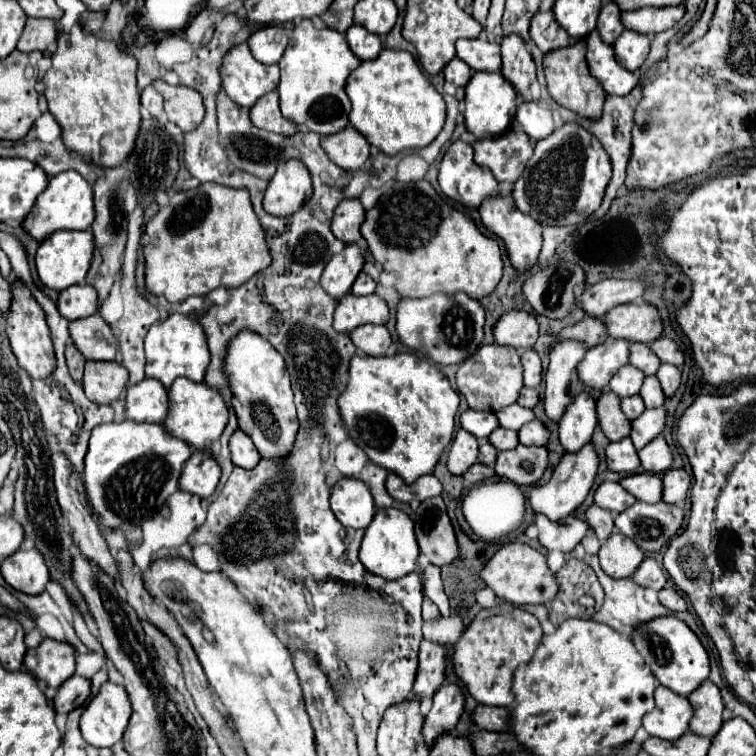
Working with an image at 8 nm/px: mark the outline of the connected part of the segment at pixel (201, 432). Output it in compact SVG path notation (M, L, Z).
M176 378L172 390L168 390L168 402L168 416L162 422L164 430L174 438L184 440L192 450L210 450L212 442L220 438L228 422L228 408L222 396L206 384L192 384L188 378Z

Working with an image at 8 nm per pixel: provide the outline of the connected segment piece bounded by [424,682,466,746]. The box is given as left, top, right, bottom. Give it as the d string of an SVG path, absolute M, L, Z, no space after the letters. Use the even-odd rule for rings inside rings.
M446 682L440 686L440 690L434 694L434 706L426 714L426 722L424 722L424 736L428 746L432 746L432 742L442 732L454 730L454 726L458 724L464 712L464 704L466 700L458 684Z

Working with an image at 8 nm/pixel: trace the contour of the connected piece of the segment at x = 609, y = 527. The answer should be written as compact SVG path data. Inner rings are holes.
M592 504L586 510L586 522L596 532L600 542L606 542L608 536L614 532L614 516L608 510L604 510L604 508L596 506L596 504Z

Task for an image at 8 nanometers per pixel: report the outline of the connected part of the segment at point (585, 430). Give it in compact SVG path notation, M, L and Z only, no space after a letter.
M582 390L572 404L566 406L564 416L560 418L560 442L564 450L580 450L580 446L592 440L596 428L596 402Z

